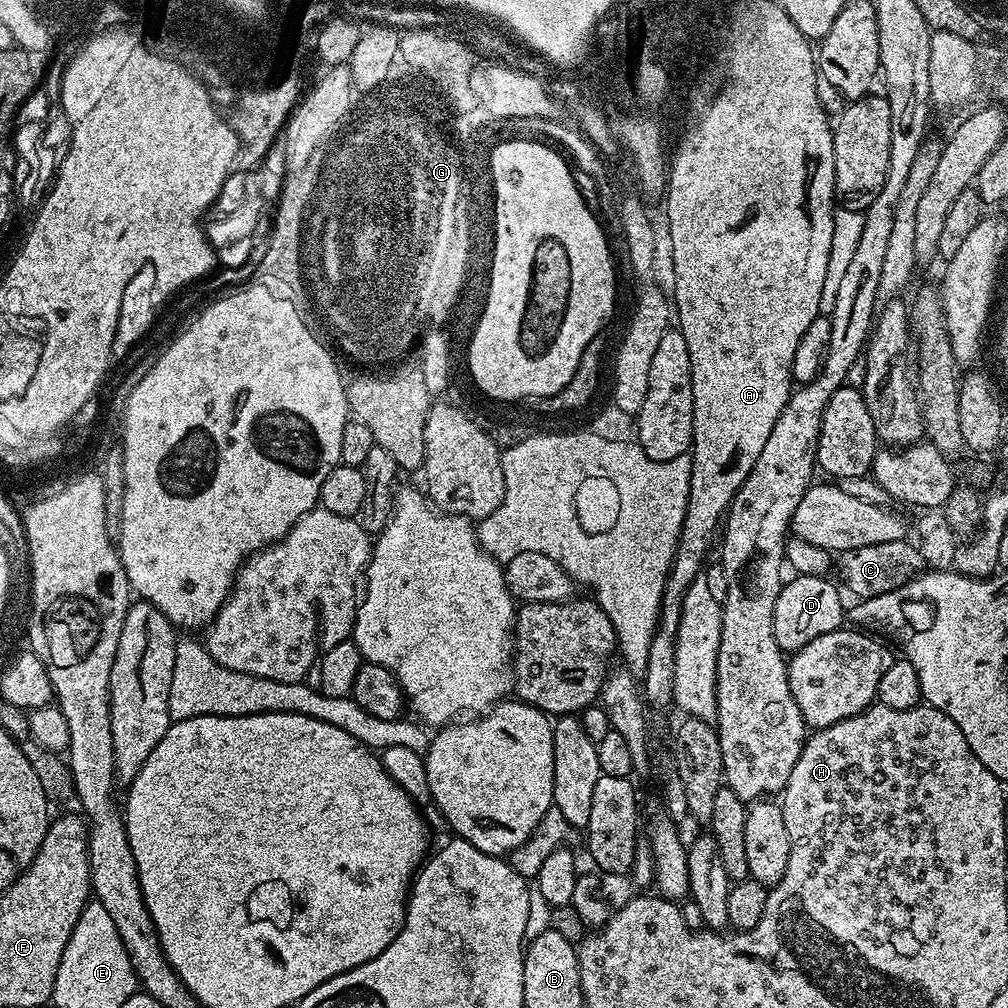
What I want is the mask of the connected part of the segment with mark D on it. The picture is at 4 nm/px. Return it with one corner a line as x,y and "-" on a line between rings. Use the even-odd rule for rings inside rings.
824,576
791,577
793,580
781,587
778,602
774,606
774,638
785,654
791,654
806,646
814,638
827,632
835,632
846,620
846,604
840,601
840,592

